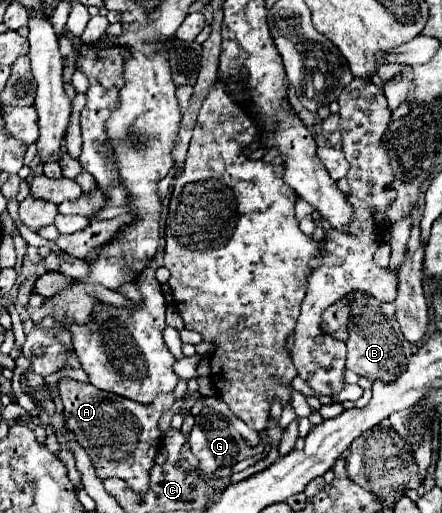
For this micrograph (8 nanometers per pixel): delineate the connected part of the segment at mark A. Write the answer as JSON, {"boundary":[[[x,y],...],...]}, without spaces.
{"boundary":[[[63,379],[59,383],[59,391],[65,405],[65,425],[71,429],[71,433],[75,433],[79,445],[89,453],[97,477],[101,481],[119,477],[127,481],[133,491],[145,493],[149,485],[149,469],[155,463],[161,443],[157,423],[163,411],[175,403],[175,397],[157,395],[151,405],[141,405],[117,395],[105,399],[105,391],[95,389],[91,383],[79,383],[71,379]]]}

